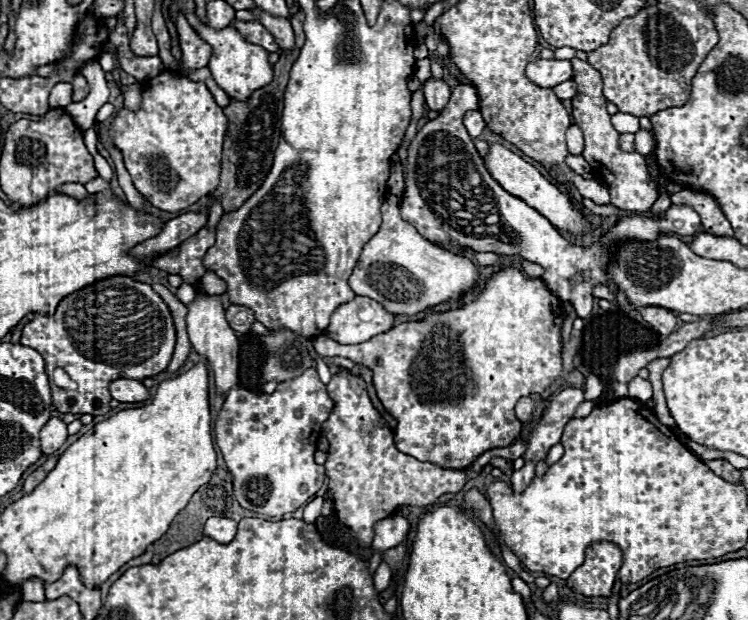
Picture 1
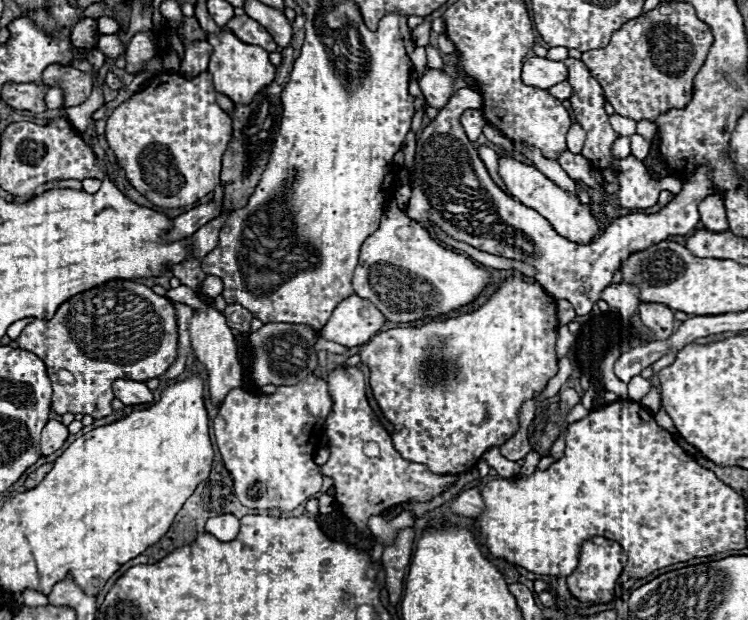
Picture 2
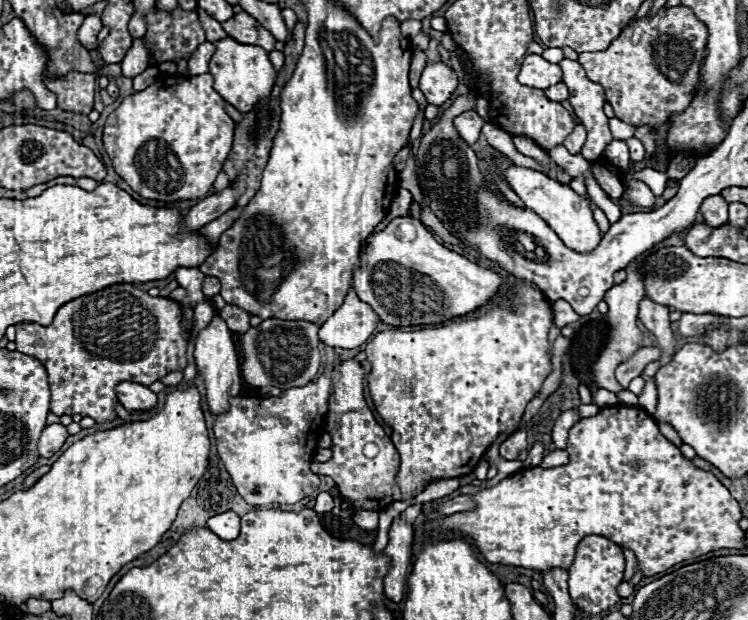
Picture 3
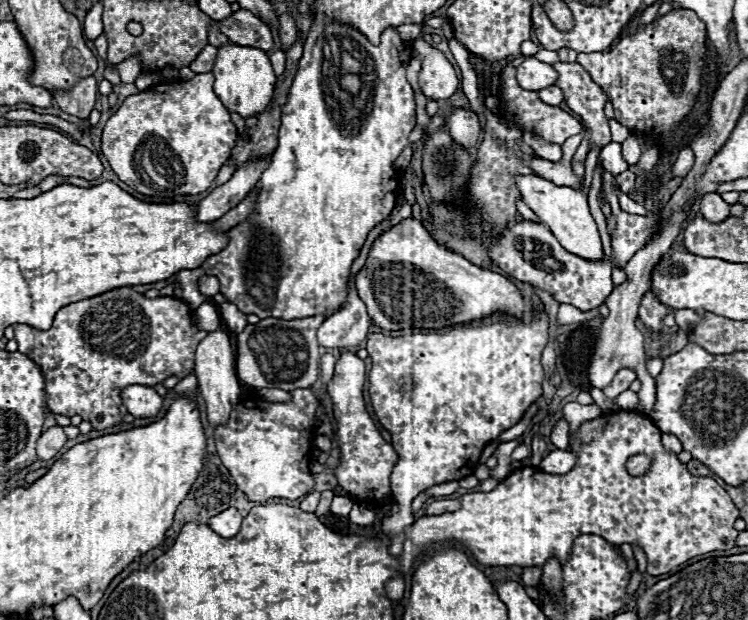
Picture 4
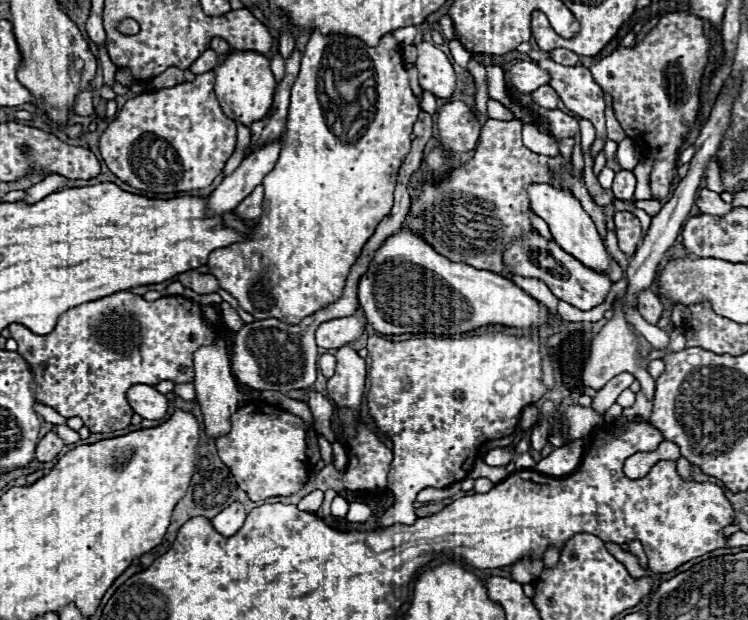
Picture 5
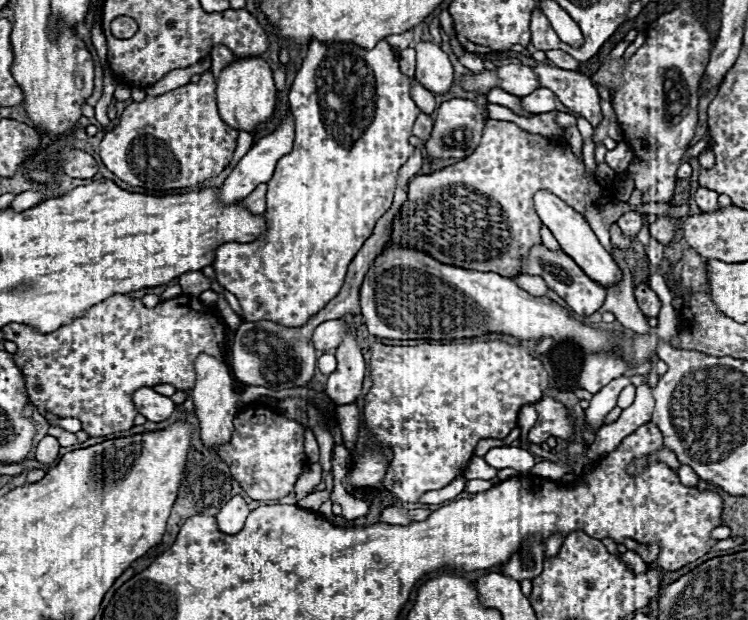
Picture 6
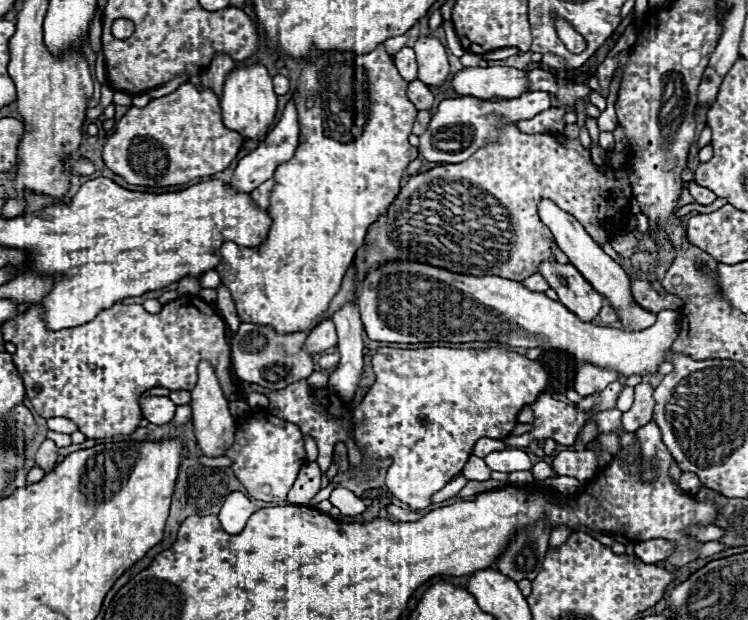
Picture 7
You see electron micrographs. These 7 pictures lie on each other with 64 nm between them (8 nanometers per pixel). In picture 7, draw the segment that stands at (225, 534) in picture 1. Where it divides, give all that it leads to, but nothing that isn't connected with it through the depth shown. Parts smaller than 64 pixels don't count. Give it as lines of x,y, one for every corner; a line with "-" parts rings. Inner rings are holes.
232,492
218,514
218,520
228,534
240,534
248,522
248,518
258,510
242,492

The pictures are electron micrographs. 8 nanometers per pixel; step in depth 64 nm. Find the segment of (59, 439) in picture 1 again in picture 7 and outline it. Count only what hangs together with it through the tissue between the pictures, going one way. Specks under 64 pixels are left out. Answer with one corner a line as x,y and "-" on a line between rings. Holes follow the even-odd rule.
44,440
42,444
40,444
40,448
38,448
38,452
36,452
36,466
40,466
40,468
44,468
46,472
50,472
54,466
56,466
56,462
58,462
58,446
52,442
52,440

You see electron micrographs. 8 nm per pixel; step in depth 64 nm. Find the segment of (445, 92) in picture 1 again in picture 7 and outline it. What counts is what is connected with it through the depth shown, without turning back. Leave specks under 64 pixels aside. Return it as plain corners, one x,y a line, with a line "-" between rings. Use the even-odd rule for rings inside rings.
418,38
414,44
418,58
418,80
430,88
442,88
450,76
448,54
438,38

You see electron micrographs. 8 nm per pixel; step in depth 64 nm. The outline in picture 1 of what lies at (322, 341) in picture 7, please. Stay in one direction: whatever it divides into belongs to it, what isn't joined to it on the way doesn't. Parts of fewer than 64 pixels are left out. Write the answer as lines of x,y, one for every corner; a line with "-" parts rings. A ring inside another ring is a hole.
356,296
352,302
338,306
326,328
326,336
340,344
360,344
394,326
396,314
386,312
372,298

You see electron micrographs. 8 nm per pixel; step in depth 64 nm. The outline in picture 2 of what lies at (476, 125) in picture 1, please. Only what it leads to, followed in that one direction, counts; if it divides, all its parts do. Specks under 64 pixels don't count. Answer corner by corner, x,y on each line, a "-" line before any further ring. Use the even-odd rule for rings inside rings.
466,110
462,114
460,122
462,122
462,126
464,126
464,130
472,142
482,134
482,128
486,126
486,120
484,120
480,110

